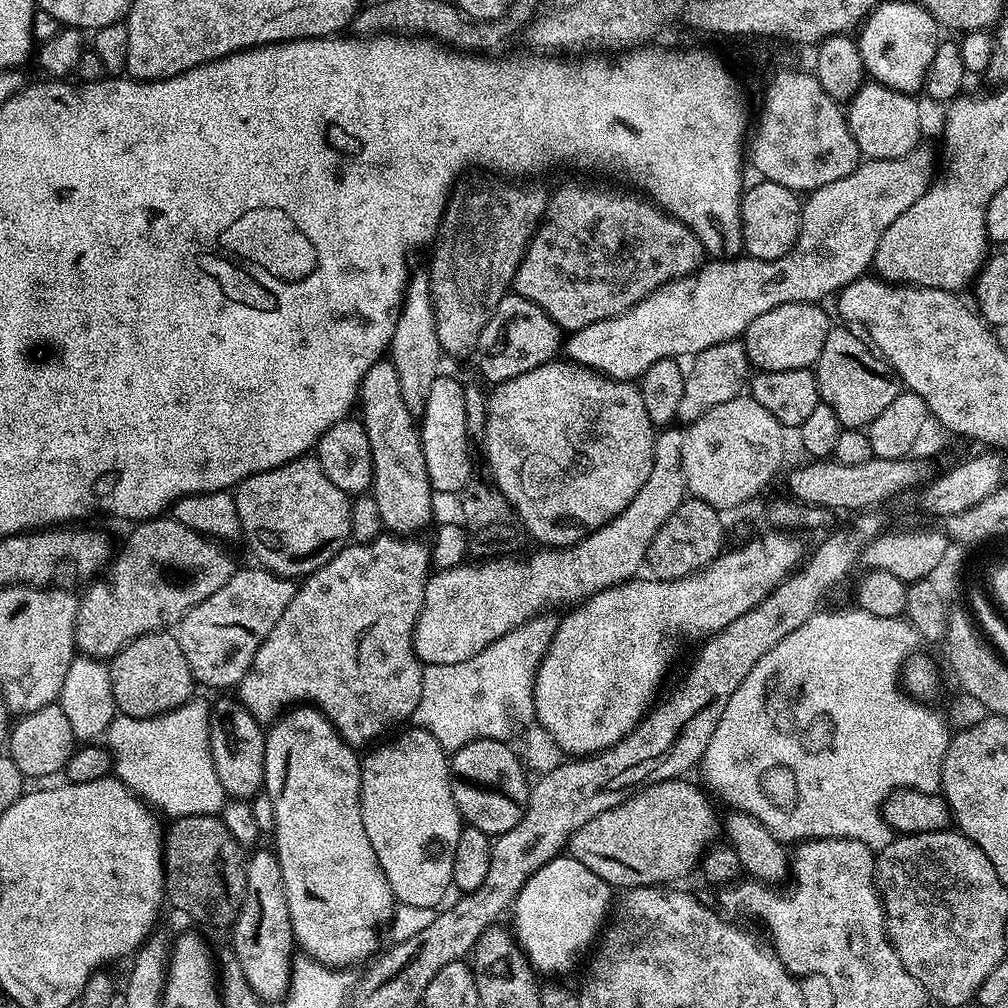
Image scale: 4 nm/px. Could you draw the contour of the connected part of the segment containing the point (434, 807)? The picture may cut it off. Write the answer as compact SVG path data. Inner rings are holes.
M408 727L403 729L405 732L401 736L394 737L389 744L376 746L381 748L373 747L373 752L363 757L360 765L362 826L366 826L370 846L374 846L374 854L378 854L386 882L390 882L390 890L397 901L406 906L435 909L445 903L444 895L448 888L450 892L453 887L454 854L462 817L452 793L449 753L438 742L438 738L434 738L434 734L424 728Z

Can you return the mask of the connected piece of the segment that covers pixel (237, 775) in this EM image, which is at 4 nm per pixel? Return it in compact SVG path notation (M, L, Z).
M239 699L220 700L211 705L209 714L210 754L225 797L251 801L264 787L265 729L240 704Z

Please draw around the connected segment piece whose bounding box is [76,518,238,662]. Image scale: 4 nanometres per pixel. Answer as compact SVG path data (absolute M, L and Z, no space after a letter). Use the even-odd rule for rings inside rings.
M171 518L141 520L133 528L136 529L129 534L116 565L115 560L111 565L112 577L108 584L93 583L93 588L85 596L79 597L76 646L83 655L93 656L95 660L111 661L131 640L136 640L148 632L168 630L179 625L180 619L191 608L210 598L210 594L222 590L222 586L226 586L226 582L238 568L238 564L232 561L231 554L224 549L227 547Z

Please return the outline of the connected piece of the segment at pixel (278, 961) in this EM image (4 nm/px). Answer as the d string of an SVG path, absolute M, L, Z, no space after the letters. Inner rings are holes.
M257 847L247 857L246 894L240 907L240 913L235 924L231 925L232 932L231 951L236 953L238 962L242 966L242 974L246 974L246 982L255 990L261 1001L277 1002L284 999L292 981L292 962L294 959L294 941L292 938L292 923L290 910L286 902L286 886L282 882L282 870L275 851Z

